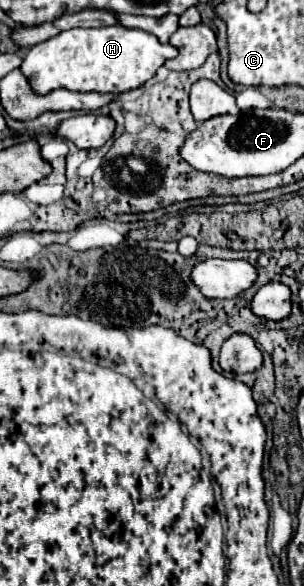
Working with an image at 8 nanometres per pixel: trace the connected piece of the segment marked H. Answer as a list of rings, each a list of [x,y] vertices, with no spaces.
[[[113,25],[61,31],[57,37],[51,37],[41,45],[33,45],[33,49],[25,53],[19,69],[29,79],[31,87],[41,95],[61,87],[71,91],[125,93],[143,87],[157,73],[157,69],[173,57],[177,57],[177,49],[169,43],[163,45],[151,33]]]

